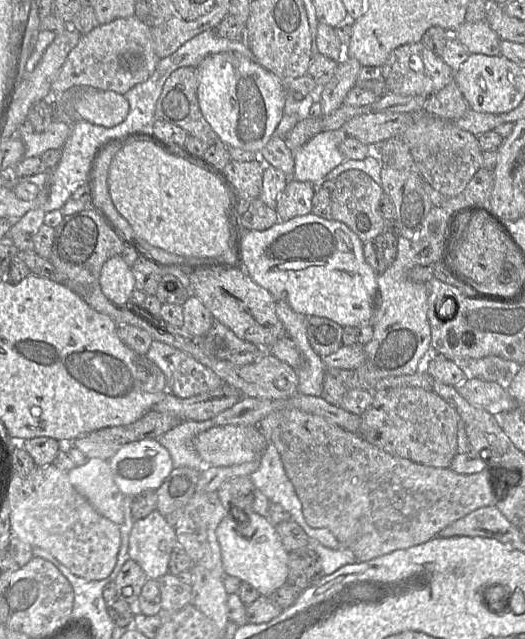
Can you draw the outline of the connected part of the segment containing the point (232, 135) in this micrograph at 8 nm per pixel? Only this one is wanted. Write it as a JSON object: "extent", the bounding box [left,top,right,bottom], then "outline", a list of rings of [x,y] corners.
{"extent":[196,52,320,153],"outline":[[[234,52],[209,55],[196,68],[198,103],[207,123],[228,148],[255,153],[266,146],[283,118],[287,92],[301,92],[306,96],[317,94],[320,89],[308,74],[280,79],[260,64]]]}

